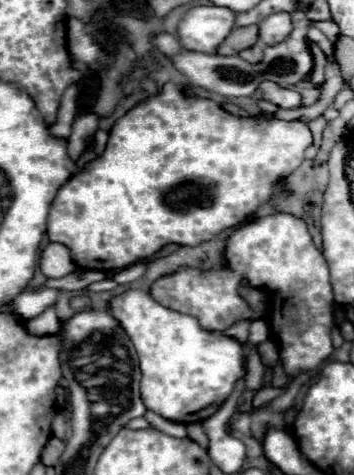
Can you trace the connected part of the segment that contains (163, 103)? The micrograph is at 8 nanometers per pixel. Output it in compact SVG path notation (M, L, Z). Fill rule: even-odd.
M165 84L159 96L149 98L115 122L101 158L75 174L55 196L49 208L47 236L71 250L71 258L85 270L123 270L151 258L163 246L177 242L197 246L237 226L259 204L269 200L279 176L289 176L303 162L313 134L305 122L283 122L273 116L237 118L213 100L187 98L175 84Z

